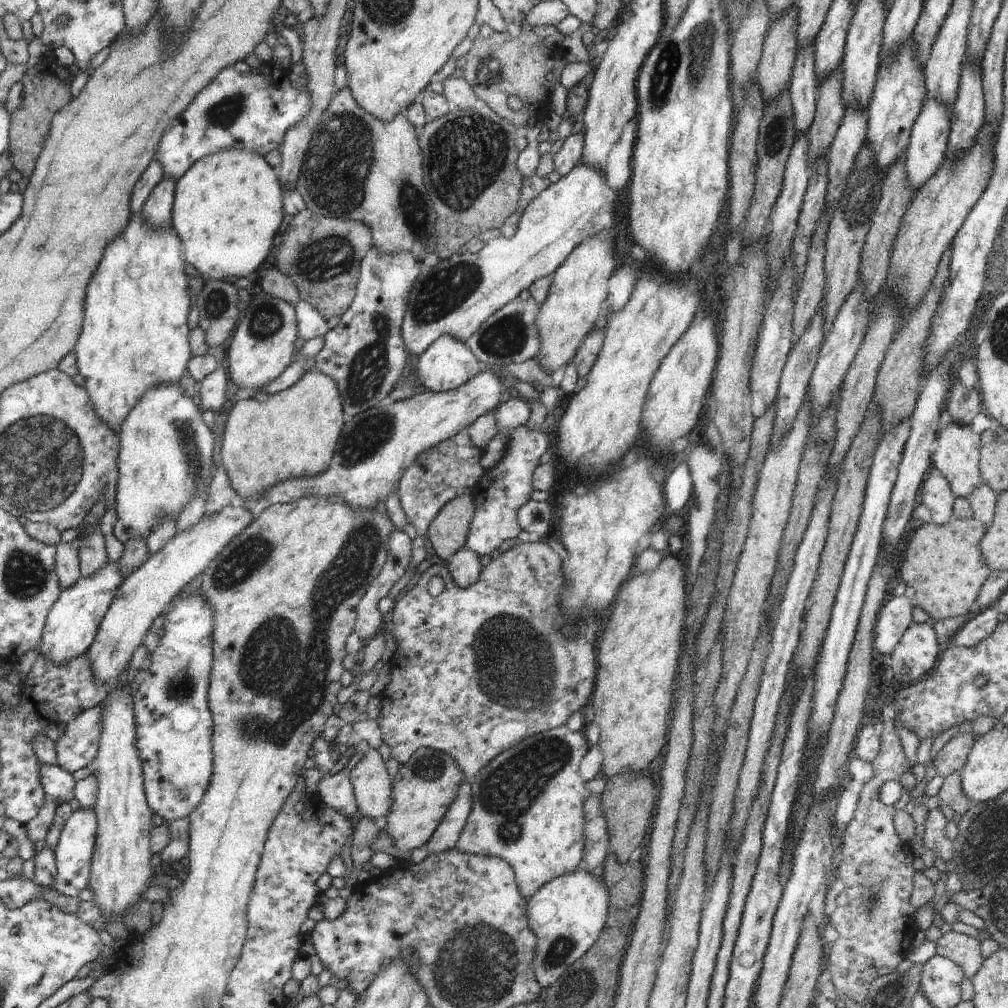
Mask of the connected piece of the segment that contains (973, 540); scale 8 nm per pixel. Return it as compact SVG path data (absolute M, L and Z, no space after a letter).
M953 518L945 525L924 522L914 532L900 576L907 586L914 588L917 605L929 614L932 622L952 617L960 619L975 606L980 589L992 572L978 546L985 531L979 520Z

